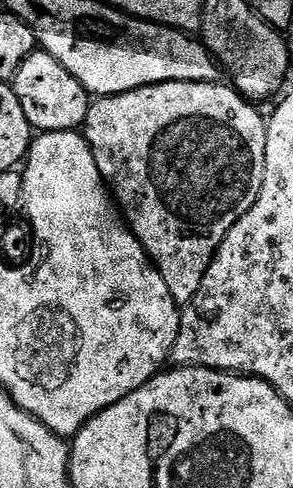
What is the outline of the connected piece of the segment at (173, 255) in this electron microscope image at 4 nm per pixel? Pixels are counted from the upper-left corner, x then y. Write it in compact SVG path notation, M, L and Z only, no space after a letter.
M222 82L213 83L158 83L141 89L126 91L120 95L104 95L96 98L91 104L85 124L85 138L91 146L93 157L97 161L97 169L101 173L103 182L107 184L122 216L127 221L131 232L141 241L147 251L147 256L165 277L165 285L169 285L169 293L173 301L186 305L193 301L197 289L201 289L201 281L214 261L219 247L225 241L229 229L249 213L249 209L257 201L261 193L261 185L265 177L265 141L267 140L267 119L259 116L259 111L254 102L248 101L230 85Z

